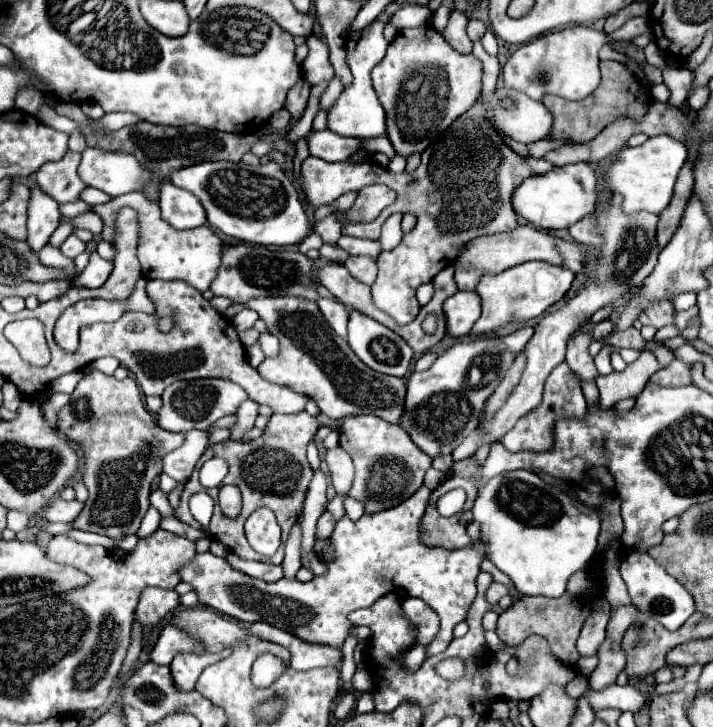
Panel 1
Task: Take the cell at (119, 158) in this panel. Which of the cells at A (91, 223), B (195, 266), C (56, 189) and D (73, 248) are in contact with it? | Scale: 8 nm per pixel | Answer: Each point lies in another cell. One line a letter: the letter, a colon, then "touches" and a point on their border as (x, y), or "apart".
A: apart
B: touches (127, 193)
C: touches (78, 171)
D: apart

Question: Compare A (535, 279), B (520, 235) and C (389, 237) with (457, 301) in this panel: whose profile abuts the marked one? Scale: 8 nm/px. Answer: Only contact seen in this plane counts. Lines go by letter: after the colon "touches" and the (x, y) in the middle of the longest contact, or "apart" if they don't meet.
A: touches (480, 313)
B: touches (466, 290)
C: apart

